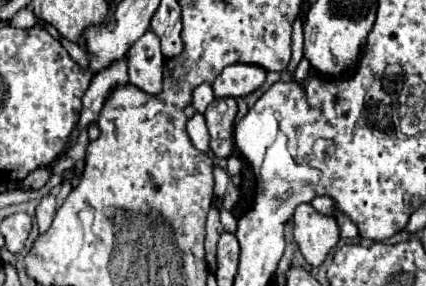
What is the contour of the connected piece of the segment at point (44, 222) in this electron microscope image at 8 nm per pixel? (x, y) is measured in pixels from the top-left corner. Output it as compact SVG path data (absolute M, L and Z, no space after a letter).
M48 194L40 200L40 204L36 206L36 220L38 220L38 226L40 226L40 232L46 232L48 224L52 222L54 218L54 212L56 212L56 196Z

